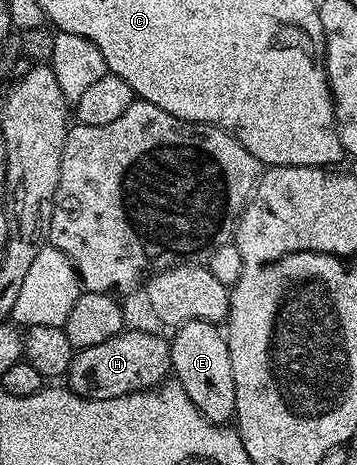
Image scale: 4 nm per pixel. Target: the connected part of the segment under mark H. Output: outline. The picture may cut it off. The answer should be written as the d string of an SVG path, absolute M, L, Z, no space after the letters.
M123 331L112 339L104 339L104 343L96 343L96 347L77 350L64 374L64 385L77 397L103 401L153 389L163 384L170 372L170 341L167 338L154 333Z

